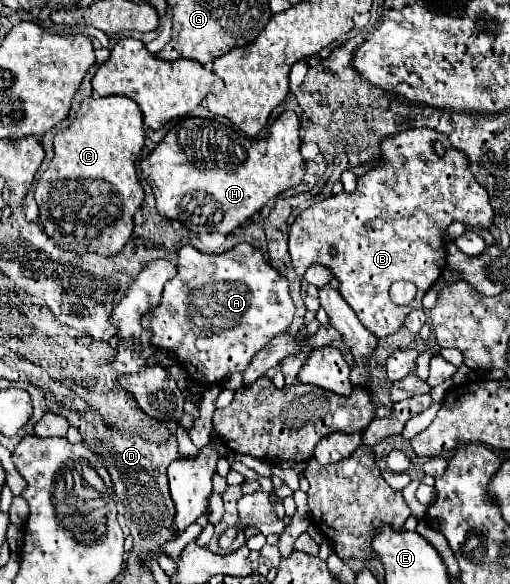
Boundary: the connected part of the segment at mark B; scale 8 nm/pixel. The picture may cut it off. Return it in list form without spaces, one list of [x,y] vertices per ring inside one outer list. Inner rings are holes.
[[[414,127],[414,129],[408,129],[408,131],[400,131],[400,133],[382,137],[382,141],[380,141],[380,153],[382,153],[382,155],[380,155],[380,159],[376,161],[376,165],[374,165],[370,171],[366,171],[364,175],[358,177],[358,187],[356,187],[356,191],[352,191],[352,193],[342,191],[342,193],[338,193],[338,195],[332,195],[332,197],[328,197],[326,201],[314,203],[312,207],[304,209],[304,211],[296,217],[296,221],[290,225],[290,255],[292,255],[294,271],[296,271],[298,275],[306,273],[306,269],[308,269],[312,263],[320,263],[320,265],[330,267],[332,273],[334,273],[334,277],[340,281],[340,295],[342,295],[342,297],[346,299],[346,303],[354,309],[354,313],[358,315],[358,319],[362,321],[362,325],[364,325],[370,333],[374,333],[376,337],[388,337],[388,335],[396,333],[396,331],[404,325],[404,319],[406,319],[406,315],[408,315],[410,311],[422,309],[422,297],[424,297],[424,293],[440,279],[440,275],[442,275],[442,271],[444,271],[444,267],[446,267],[446,243],[444,243],[444,231],[446,231],[446,227],[448,227],[450,223],[454,223],[454,221],[460,221],[460,223],[466,223],[466,225],[470,225],[470,227],[490,229],[490,227],[494,225],[494,211],[492,211],[492,207],[490,207],[490,197],[488,197],[486,189],[480,189],[480,183],[476,181],[476,177],[474,177],[472,171],[470,171],[470,159],[466,159],[466,153],[462,153],[462,151],[458,151],[458,149],[452,147],[452,143],[448,141],[448,135],[444,135],[444,133],[440,133],[440,131],[434,131],[434,129],[430,129],[430,127]],[[434,141],[442,141],[442,143],[444,143],[444,147],[446,147],[446,155],[444,155],[444,157],[434,155],[434,151],[432,151],[432,143],[434,143]],[[330,245],[336,245],[336,251],[338,251],[336,257],[330,255]],[[394,281],[410,281],[410,283],[414,283],[416,289],[418,289],[416,301],[412,301],[408,307],[398,307],[398,305],[394,305],[392,299],[390,299],[390,295],[388,295],[388,289],[390,289],[390,285],[392,285]]]

